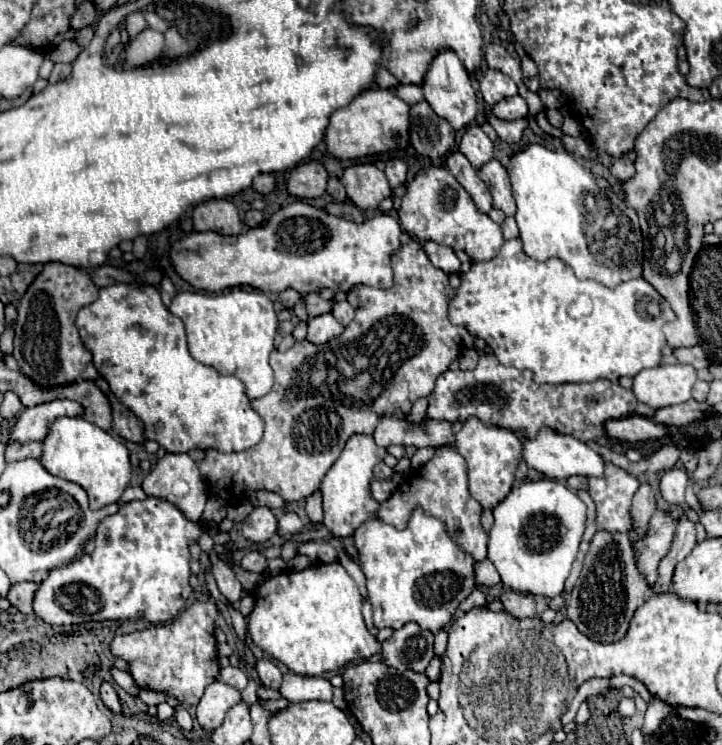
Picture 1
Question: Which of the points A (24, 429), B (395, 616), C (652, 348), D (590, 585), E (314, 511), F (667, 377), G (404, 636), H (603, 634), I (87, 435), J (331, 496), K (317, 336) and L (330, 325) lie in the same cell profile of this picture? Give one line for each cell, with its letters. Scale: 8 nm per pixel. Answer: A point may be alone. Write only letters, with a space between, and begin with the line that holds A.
A
B
C
D H
E
F
G
I
J
K L

